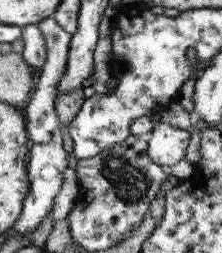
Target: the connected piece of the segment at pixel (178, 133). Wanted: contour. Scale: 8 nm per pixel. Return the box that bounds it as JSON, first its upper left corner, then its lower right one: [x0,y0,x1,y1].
[146,122,190,167]

